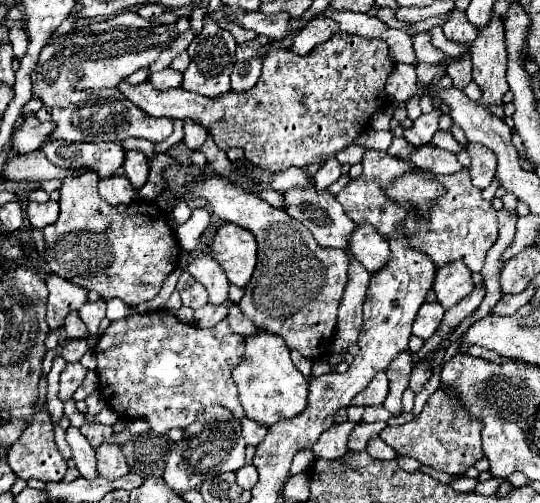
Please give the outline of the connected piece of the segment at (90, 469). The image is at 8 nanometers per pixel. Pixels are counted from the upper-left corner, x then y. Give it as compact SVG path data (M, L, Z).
M68 427L66 429L66 441L68 445L72 447L72 453L74 453L74 461L76 461L76 467L80 471L82 477L86 479L94 479L98 473L96 473L96 453L94 449L90 447L88 439L80 433L78 427Z

